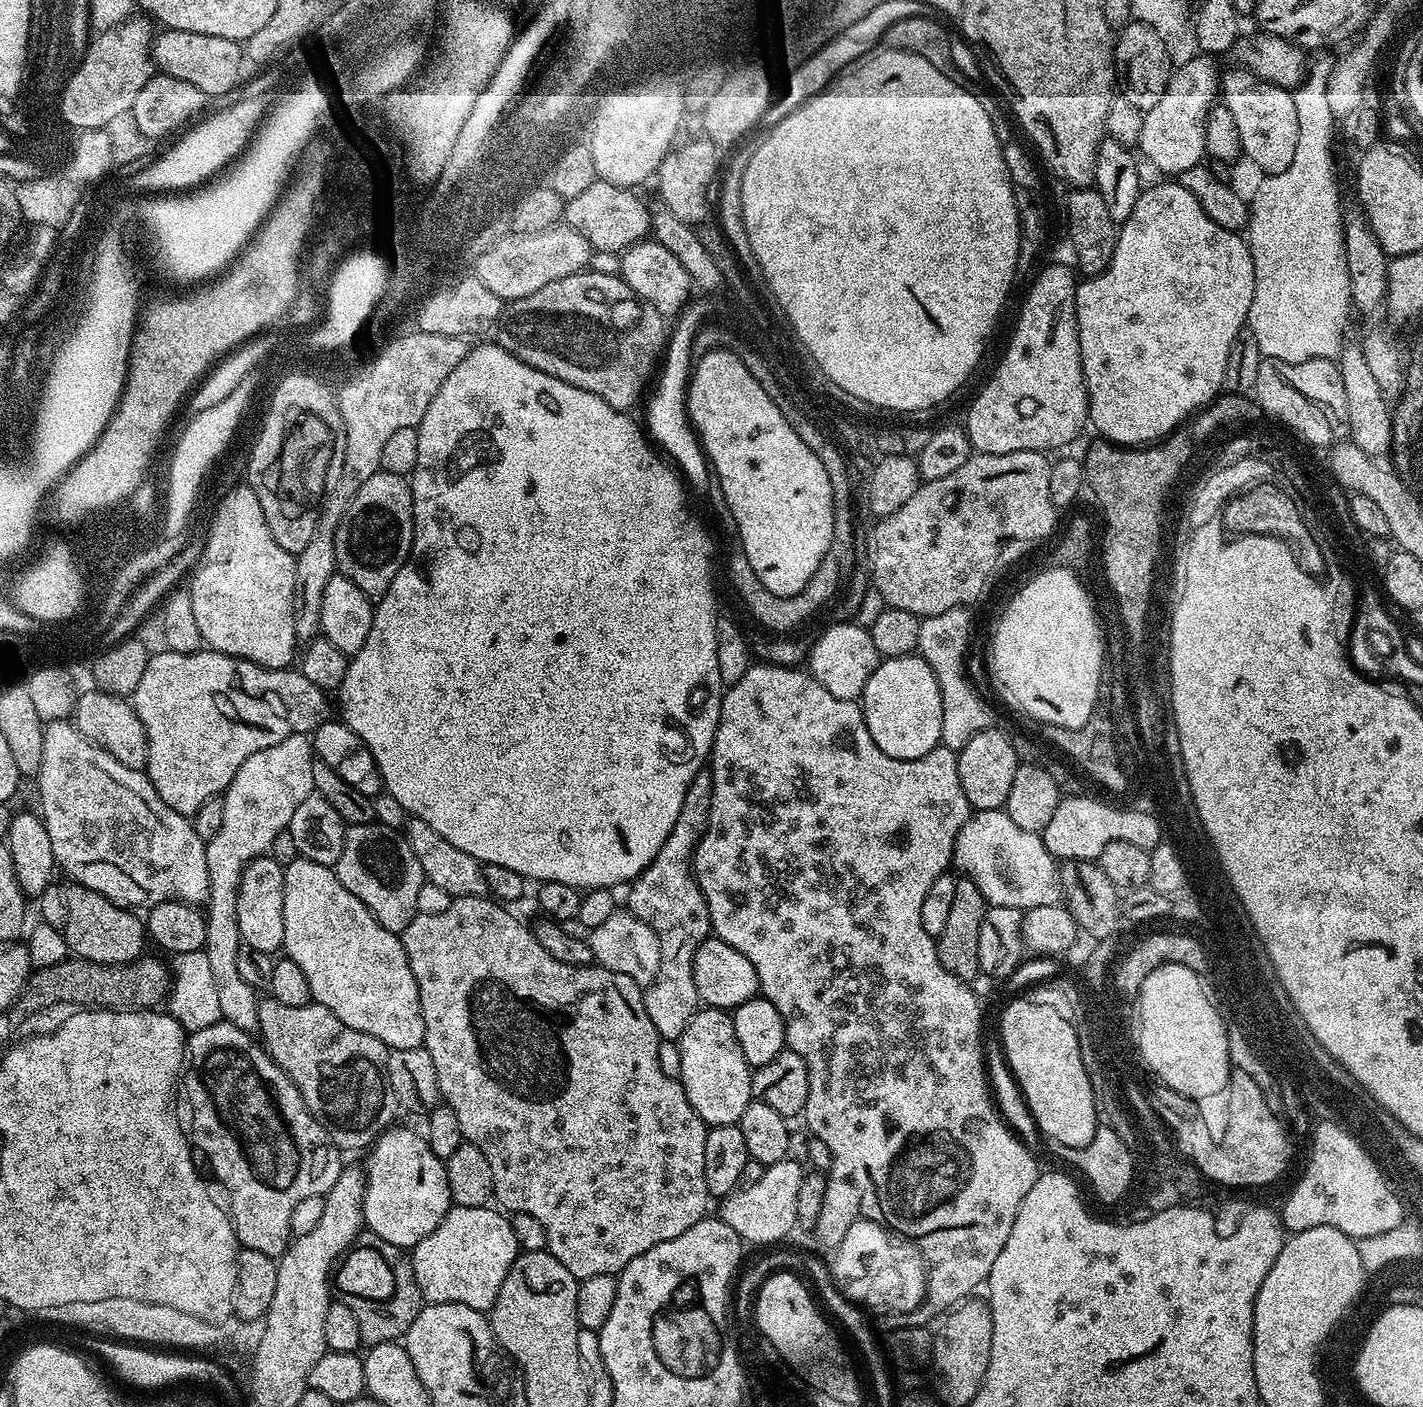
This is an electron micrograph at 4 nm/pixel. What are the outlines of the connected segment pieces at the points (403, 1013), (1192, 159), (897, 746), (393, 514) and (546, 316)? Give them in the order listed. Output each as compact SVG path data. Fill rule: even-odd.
M298 855L296 860L284 866L284 946L282 952L287 959L294 962L294 966L298 966L298 970L302 970L302 974L306 974L306 982L310 982L312 1000L326 1006L326 1010L334 1013L346 1026L350 1026L354 1030L362 1030L366 1034L378 1038L392 1050L418 1048L423 1045L424 1023L422 1022L422 1006L418 998L418 982L410 970L403 939L397 933L383 928L374 918L372 911L361 900L354 898L354 894L350 894L350 890L346 890L346 886L342 886L342 882L329 865L310 862L302 855Z
M1198 54L1175 67L1166 91L1157 105L1143 113L1143 128L1138 148L1160 171L1179 176L1205 157L1205 122L1219 95L1219 75L1211 57Z
M919 654L881 659L864 687L862 707L870 738L890 758L917 760L940 744L942 694L934 670Z
M379 471L362 482L358 494L350 502L334 538L334 552L336 567L339 575L345 576L358 590L365 592L369 598L379 598L390 590L398 570L412 555L412 523L414 510L412 509L412 486L405 477Z
M585 270L558 278L558 282L550 282L550 286L542 286L542 290L526 298L511 301L498 324L498 343L530 367L586 390L602 398L610 407L632 410L639 402L644 387L653 383L665 355L670 332L664 329L664 324L666 317L633 295L619 275L607 276Z

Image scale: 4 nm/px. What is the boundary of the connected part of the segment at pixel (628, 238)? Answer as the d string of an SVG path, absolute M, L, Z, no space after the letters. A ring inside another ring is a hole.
M597 179L582 194L565 203L563 219L568 227L578 230L578 234L582 234L595 251L623 253L643 241L650 232L650 208L636 194L635 191Z

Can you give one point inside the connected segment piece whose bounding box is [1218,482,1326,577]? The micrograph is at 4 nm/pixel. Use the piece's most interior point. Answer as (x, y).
(1264, 510)

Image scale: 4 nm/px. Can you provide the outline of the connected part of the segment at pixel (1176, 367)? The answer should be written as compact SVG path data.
M1178 182L1172 184L1156 184L1153 188L1145 187L1140 193L1138 202L1134 206L1134 210L1130 214L1130 218L1126 218L1119 225L1116 233L1116 245L1114 246L1114 258L1110 258L1110 266L1105 272L1099 272L1096 276L1089 276L1081 279L1076 285L1076 325L1078 326L1078 342L1080 343L1080 357L1082 358L1082 370L1084 371L1084 385L1088 387L1088 419L1091 427L1096 427L1101 437L1112 441L1114 444L1123 444L1125 446L1148 446L1153 442L1159 442L1169 434L1176 431L1181 424L1185 423L1197 410L1203 409L1212 403L1217 396L1221 395L1224 386L1224 375L1226 374L1226 358L1230 358L1230 346L1238 338L1238 334L1248 323L1248 315L1250 314L1250 302L1254 302L1254 258L1248 249L1248 241L1241 233L1231 232L1222 226L1218 226L1218 222L1214 222L1206 214L1206 210L1198 202L1198 198L1194 198L1194 194L1190 194L1190 190L1186 190Z

